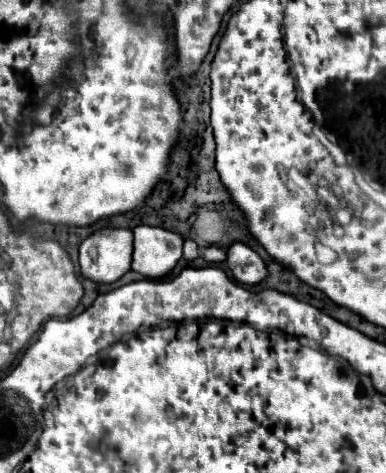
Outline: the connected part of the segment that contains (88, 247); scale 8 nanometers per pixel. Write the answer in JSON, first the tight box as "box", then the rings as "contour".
{"box":[79,228,133,284],"contour":[[[107,228],[93,232],[79,246],[79,270],[83,278],[111,284],[131,268],[133,232]]]}

